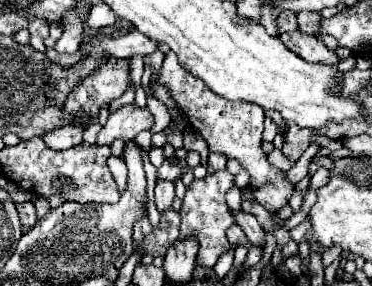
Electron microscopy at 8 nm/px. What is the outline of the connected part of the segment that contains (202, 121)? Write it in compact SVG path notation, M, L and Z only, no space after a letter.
M173 52L165 54L165 60L161 64L161 70L157 72L155 84L161 84L169 90L177 110L185 114L193 126L195 132L203 136L203 140L209 144L211 152L225 154L227 158L235 158L241 162L241 166L251 174L251 188L255 200L265 206L267 210L279 210L285 206L291 198L293 184L285 180L283 172L273 168L267 162L267 154L261 150L261 134L263 134L263 120L265 112L251 102L233 102L225 100L219 94L211 92L205 82L201 82L197 76L189 74L179 62Z

